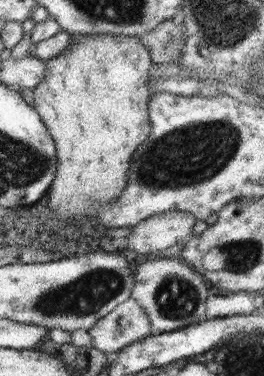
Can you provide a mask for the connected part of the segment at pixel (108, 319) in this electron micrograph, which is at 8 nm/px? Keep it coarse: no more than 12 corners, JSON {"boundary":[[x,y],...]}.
{"boundary":[[128,298],[98,319],[91,345],[108,354],[150,337],[146,310]]}

